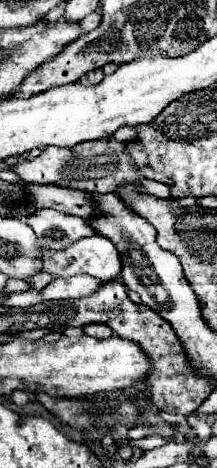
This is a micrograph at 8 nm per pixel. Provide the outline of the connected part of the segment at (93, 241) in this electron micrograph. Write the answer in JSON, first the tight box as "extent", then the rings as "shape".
{"extent":[41,234,121,280],"shape":[[[99,234],[81,238],[79,242],[63,250],[43,248],[41,258],[43,258],[41,272],[49,272],[53,276],[89,274],[93,278],[113,280],[121,274],[119,252],[107,238]]]}

